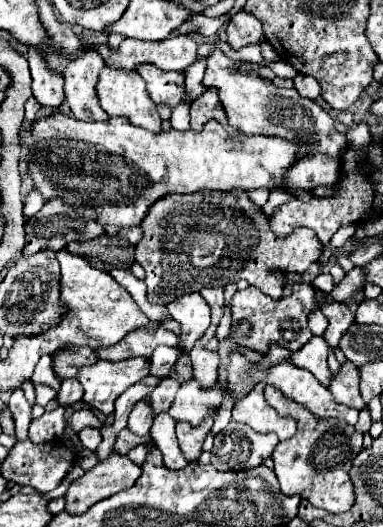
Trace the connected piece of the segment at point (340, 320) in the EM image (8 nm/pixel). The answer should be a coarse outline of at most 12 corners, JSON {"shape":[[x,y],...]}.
{"shape":[[320,297],[322,313],[330,321],[322,337],[336,349],[354,313],[330,297]]}

